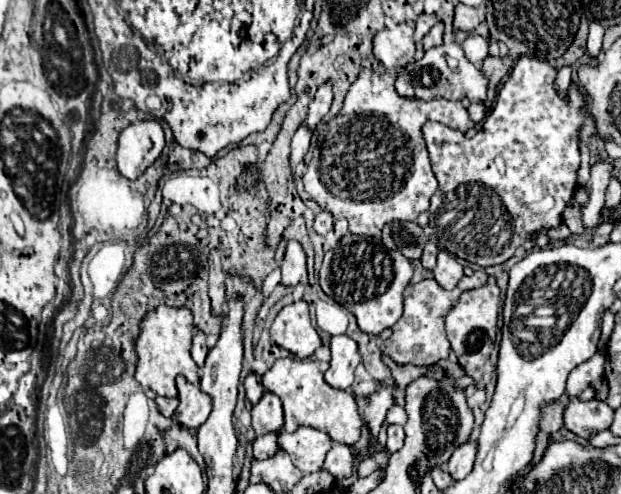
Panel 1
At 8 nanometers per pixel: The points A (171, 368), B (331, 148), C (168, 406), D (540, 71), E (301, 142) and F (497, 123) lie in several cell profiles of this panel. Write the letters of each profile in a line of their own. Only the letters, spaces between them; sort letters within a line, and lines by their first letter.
A
B
C
D F
E

